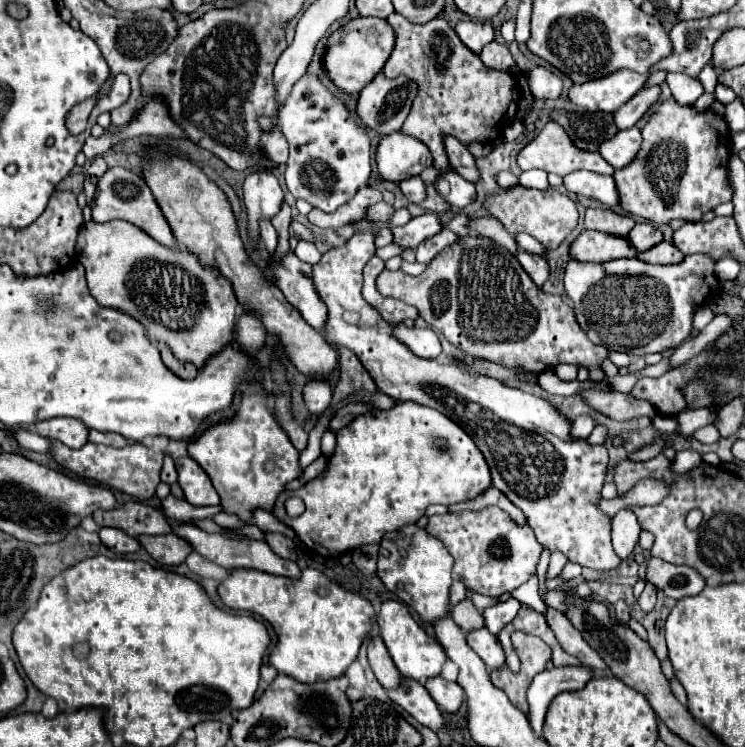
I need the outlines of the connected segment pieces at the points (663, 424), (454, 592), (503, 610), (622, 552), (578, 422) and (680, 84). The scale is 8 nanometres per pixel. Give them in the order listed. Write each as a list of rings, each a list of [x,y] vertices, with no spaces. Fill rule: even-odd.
[[[656,414],[656,416],[652,418],[652,424],[654,424],[654,428],[656,428],[658,434],[665,434],[666,436],[679,436],[680,434],[676,416],[662,416],[662,414]]]
[[[452,582],[452,588],[450,588],[450,606],[454,606],[454,604],[458,604],[460,600],[464,600],[466,598],[466,588],[464,588],[464,584],[462,582]]]
[[[514,598],[506,600],[506,602],[498,602],[498,604],[494,604],[494,606],[490,606],[490,608],[486,608],[482,612],[484,626],[492,634],[498,634],[502,630],[502,626],[506,626],[508,622],[514,620],[514,616],[518,614],[518,610],[520,610],[520,602],[514,600]]]
[[[624,508],[612,518],[612,544],[614,544],[614,552],[622,560],[632,554],[634,546],[638,544],[638,534],[640,534],[640,526],[632,510]]]
[[[578,416],[570,428],[570,438],[572,440],[586,440],[590,432],[594,430],[594,420],[590,416]]]
[[[670,72],[666,78],[666,84],[672,90],[672,96],[676,98],[678,104],[682,106],[690,106],[696,102],[696,98],[704,92],[702,84],[698,78],[686,76],[686,74],[678,74],[678,72]]]

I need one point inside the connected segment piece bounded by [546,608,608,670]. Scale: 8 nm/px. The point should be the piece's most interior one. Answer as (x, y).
(570, 639)

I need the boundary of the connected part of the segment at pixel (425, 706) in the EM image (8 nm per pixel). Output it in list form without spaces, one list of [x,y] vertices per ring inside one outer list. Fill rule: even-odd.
[[[402,678],[398,688],[388,690],[388,696],[394,704],[402,706],[420,724],[424,724],[432,730],[438,730],[444,724],[444,718],[440,716],[440,710],[436,706],[436,702],[428,694],[428,690],[422,684],[418,684],[416,680]]]

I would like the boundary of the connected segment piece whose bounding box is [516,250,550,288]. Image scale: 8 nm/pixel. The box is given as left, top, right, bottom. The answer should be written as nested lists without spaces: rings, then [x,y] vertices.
[[[524,250],[518,252],[518,262],[522,264],[522,268],[528,272],[528,276],[534,280],[534,284],[538,288],[544,286],[544,282],[548,280],[550,276],[550,268],[548,268],[548,262],[542,260],[542,256],[534,256],[534,254],[528,254]]]

